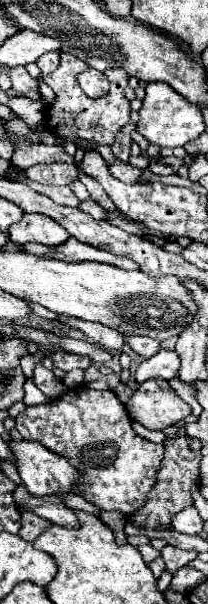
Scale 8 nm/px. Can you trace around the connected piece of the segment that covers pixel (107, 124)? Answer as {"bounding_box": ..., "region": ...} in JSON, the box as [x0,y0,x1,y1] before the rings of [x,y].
{"bounding_box":[42,53,130,145],"region":[[[60,53],[58,69],[46,77],[42,77],[44,83],[52,87],[56,93],[56,101],[52,107],[46,109],[48,119],[48,131],[66,137],[66,139],[86,139],[96,141],[102,145],[112,145],[114,137],[120,127],[124,127],[130,121],[130,101],[124,97],[124,87],[128,85],[128,73],[123,68],[107,69],[105,75],[110,81],[110,91],[104,97],[92,99],[84,91],[80,91],[76,83],[76,75],[88,68],[84,61],[76,59],[70,53]]]}

